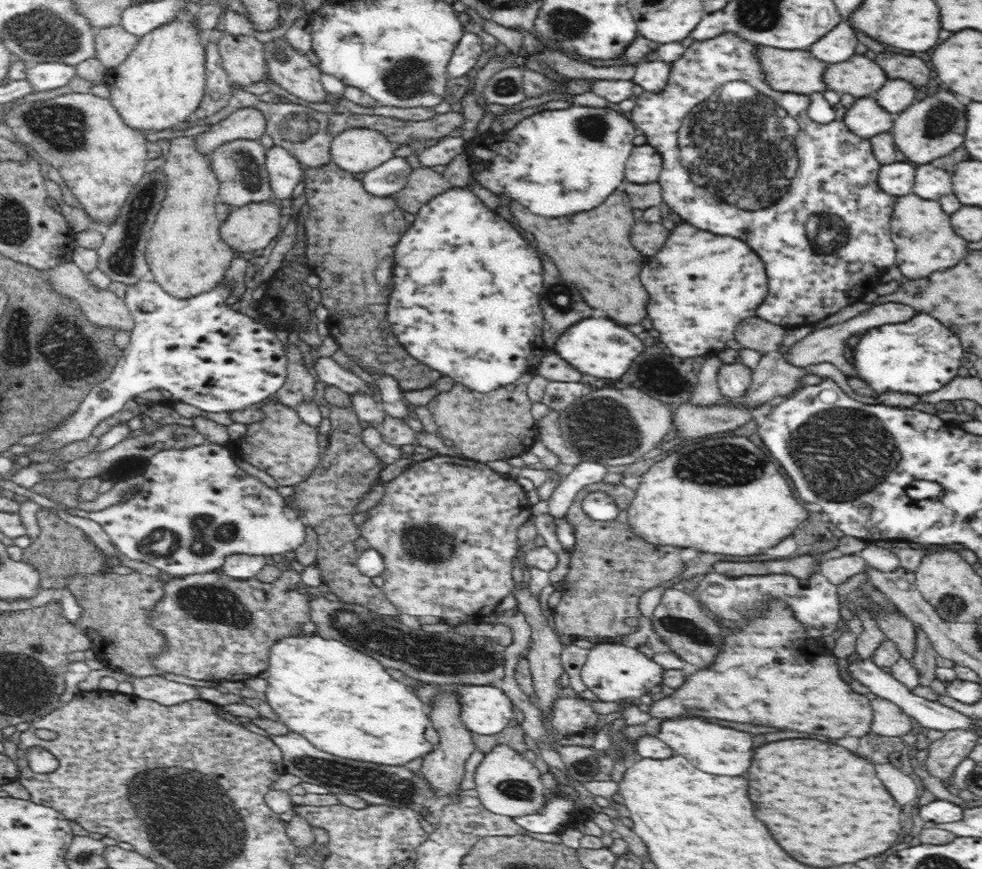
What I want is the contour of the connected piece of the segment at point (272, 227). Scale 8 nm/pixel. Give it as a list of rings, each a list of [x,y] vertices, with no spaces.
[[[269,201],[249,202],[233,210],[221,223],[220,237],[234,251],[260,254],[278,237],[280,207]]]

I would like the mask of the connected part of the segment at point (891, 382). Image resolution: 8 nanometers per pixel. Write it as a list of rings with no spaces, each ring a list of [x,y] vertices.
[[[917,312],[904,324],[886,324],[861,335],[852,350],[858,376],[866,380],[878,394],[886,390],[908,394],[930,394],[948,384],[958,374],[965,353],[959,336],[947,325],[925,312]]]

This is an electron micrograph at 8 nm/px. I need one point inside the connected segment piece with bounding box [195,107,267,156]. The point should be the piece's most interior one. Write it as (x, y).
(246, 123)

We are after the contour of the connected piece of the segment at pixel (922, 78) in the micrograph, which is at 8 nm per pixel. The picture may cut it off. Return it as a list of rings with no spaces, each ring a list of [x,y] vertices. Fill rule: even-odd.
[[[880,52],[874,58],[884,72],[890,78],[902,78],[912,82],[916,88],[924,86],[930,80],[930,68],[924,60],[916,56],[902,56],[902,54],[892,54],[892,52]]]

